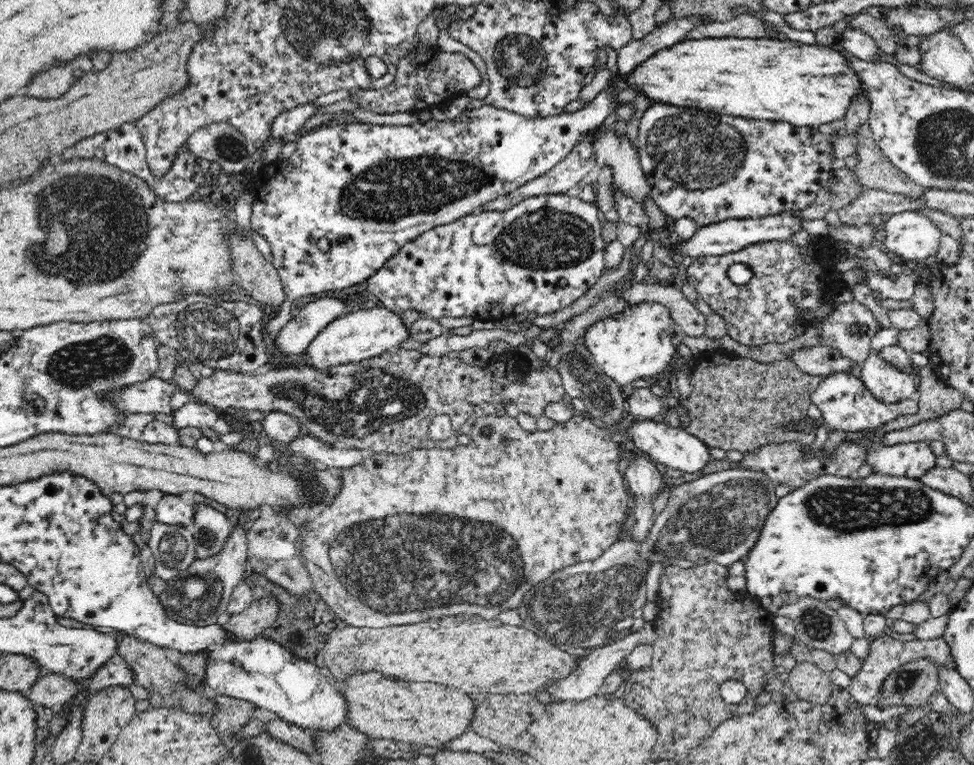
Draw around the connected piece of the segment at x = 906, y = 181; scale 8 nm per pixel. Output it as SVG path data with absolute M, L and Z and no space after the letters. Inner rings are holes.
M868 125L858 129L855 138L858 140L855 154L858 165L853 171L864 191L879 189L906 197L916 197L922 194L924 189L916 185L900 169L894 167L894 164L890 163L888 157L882 153Z

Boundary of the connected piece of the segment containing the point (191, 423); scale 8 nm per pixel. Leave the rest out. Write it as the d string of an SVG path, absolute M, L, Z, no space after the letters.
M189 402L176 411L172 410L168 417L171 416L172 426L176 429L186 427L211 428L222 433L233 430L229 420L222 413L202 402Z

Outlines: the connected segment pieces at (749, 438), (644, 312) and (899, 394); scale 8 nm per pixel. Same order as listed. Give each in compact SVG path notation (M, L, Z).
M727 350L702 353L689 378L693 386L690 397L678 398L690 411L691 425L685 431L697 436L708 447L742 453L774 442L794 441L811 445L816 438L815 432L806 436L798 431L786 431L782 424L808 417L812 391L823 378L802 372L791 358L762 363Z
M645 302L596 321L585 332L583 341L595 363L623 387L640 378L652 379L668 370L684 336L682 327L674 322L666 306Z
M876 350L865 359L860 378L874 399L882 403L896 404L917 395L912 373L907 374L890 366Z

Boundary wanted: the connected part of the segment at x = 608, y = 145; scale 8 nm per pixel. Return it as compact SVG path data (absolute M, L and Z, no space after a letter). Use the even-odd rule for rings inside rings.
M614 130L604 132L596 140L596 159L598 161L595 168L582 178L582 183L596 184L602 168L610 167L614 171L614 182L621 192L632 196L640 203L651 194L636 147L630 145L627 137L619 138Z

